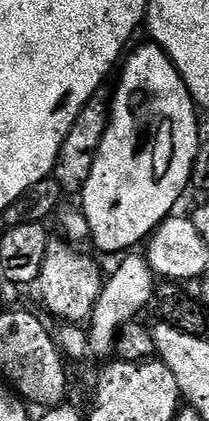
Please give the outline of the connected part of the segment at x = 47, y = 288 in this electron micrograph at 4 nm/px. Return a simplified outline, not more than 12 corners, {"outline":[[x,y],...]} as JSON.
{"outline":[[49,239],[40,300],[83,325],[105,277],[83,247]]}

